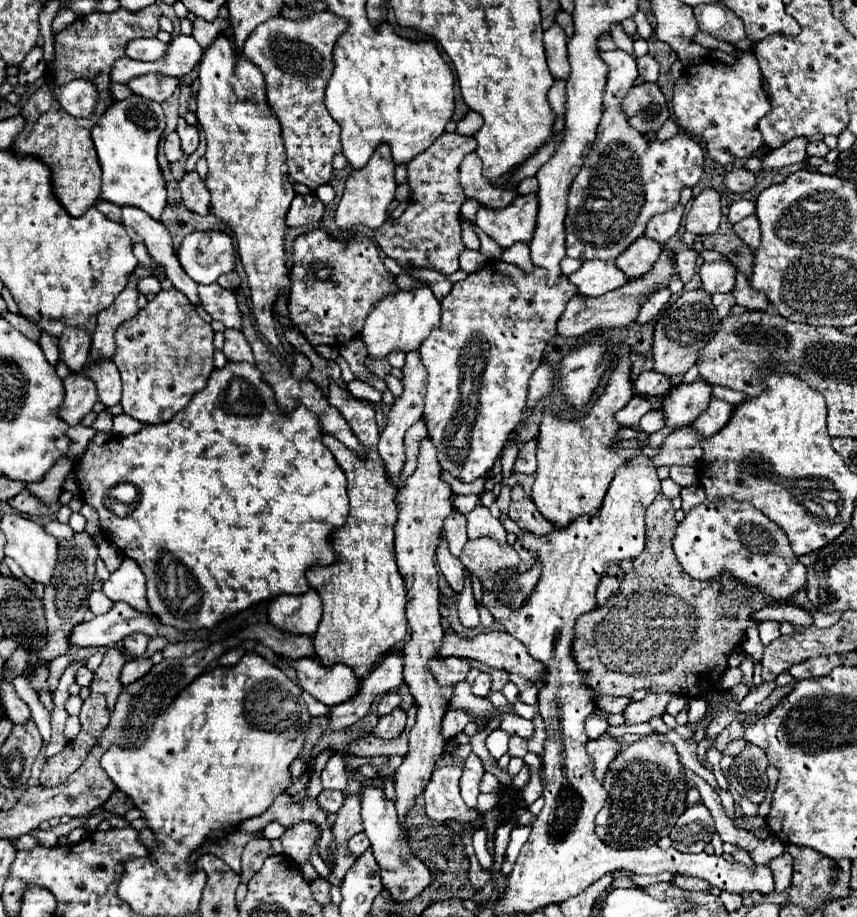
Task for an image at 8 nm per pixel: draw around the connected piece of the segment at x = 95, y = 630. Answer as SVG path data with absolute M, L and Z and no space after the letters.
M114 602L110 612L78 624L70 634L70 644L102 648L120 642L122 636L130 636L130 632L142 632L150 638L156 638L160 628L162 620L158 620L158 616L138 612L126 602Z

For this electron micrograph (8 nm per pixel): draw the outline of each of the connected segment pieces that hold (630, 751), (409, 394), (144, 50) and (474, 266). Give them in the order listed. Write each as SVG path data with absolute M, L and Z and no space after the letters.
M646 736L624 748L608 766L602 786L608 790L604 808L596 816L596 834L610 848L644 848L670 834L686 810L686 786L676 748L660 736Z
M408 352L406 354L406 364L402 368L402 378L400 378L402 386L404 386L404 392L402 396L396 398L396 402L392 404L392 410L388 414L388 424L384 428L384 432L380 434L380 442L378 442L378 452L382 456L382 460L386 462L386 470L388 470L388 476L390 480L400 488L402 482L400 482L400 470L402 470L402 464L404 464L404 434L406 430L418 422L422 418L422 408L424 408L424 396L426 396L426 366L422 364L420 360L420 352Z
M158 38L132 40L126 46L126 56L134 60L160 60L162 56L166 56L166 44Z
M466 250L466 252L462 252L462 256L460 256L460 268L464 272L468 272L468 274L476 272L482 266L484 266L484 258L482 258L482 254L478 250Z

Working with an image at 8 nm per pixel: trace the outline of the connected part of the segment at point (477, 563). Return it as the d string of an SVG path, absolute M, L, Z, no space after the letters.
M492 538L468 540L462 556L462 564L476 574L488 588L492 588L492 578L500 568L516 568L520 558L510 546L498 546Z

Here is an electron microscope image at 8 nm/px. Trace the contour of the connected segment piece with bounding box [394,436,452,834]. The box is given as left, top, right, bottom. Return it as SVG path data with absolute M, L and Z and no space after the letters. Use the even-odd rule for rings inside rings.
M424 436L420 444L420 456L418 456L418 468L416 472L406 480L406 484L400 488L398 494L398 524L396 524L396 560L400 566L400 572L406 578L408 586L408 604L406 604L406 618L412 628L412 638L404 646L404 680L410 686L410 692L414 700L418 702L418 718L414 728L410 730L410 748L404 756L404 762L394 774L394 788L396 788L396 810L400 818L400 828L406 830L404 818L406 812L416 804L416 796L420 796L432 776L432 770L436 766L436 760L442 756L446 740L440 734L440 724L446 714L446 704L452 694L450 686L438 686L434 682L434 676L428 670L428 660L438 656L438 648L442 644L442 626L440 626L440 592L438 592L438 572L436 572L436 544L438 536L442 532L444 518L452 512L452 488L448 482L440 478L442 466L436 458L434 442Z

